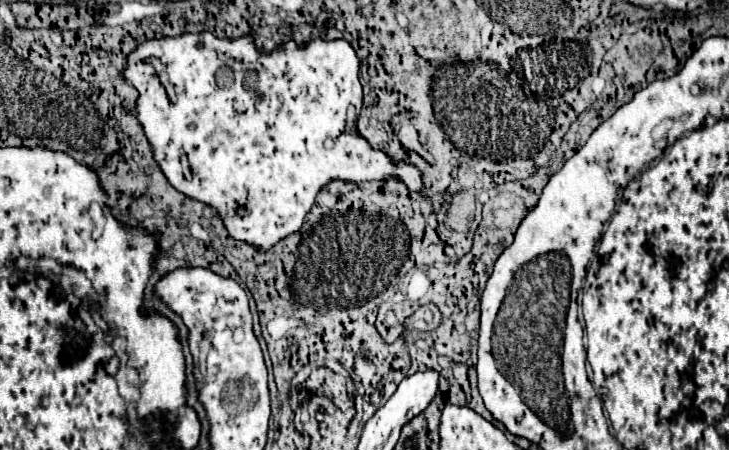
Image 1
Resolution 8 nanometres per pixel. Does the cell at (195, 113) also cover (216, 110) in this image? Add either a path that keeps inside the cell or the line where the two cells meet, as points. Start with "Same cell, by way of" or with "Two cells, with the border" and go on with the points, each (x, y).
Same cell, by way of (194, 118), (208, 112)

